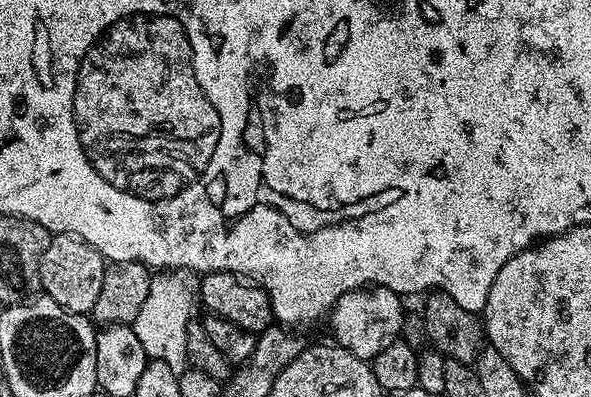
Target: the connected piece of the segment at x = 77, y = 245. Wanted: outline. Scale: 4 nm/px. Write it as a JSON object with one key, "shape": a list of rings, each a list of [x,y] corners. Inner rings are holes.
{"shape":[[[54,234],[47,245],[47,253],[43,253],[43,261],[39,261],[41,291],[63,309],[76,315],[88,316],[95,301],[99,301],[99,289],[103,289],[106,270],[106,259],[91,245],[76,235]]]}

